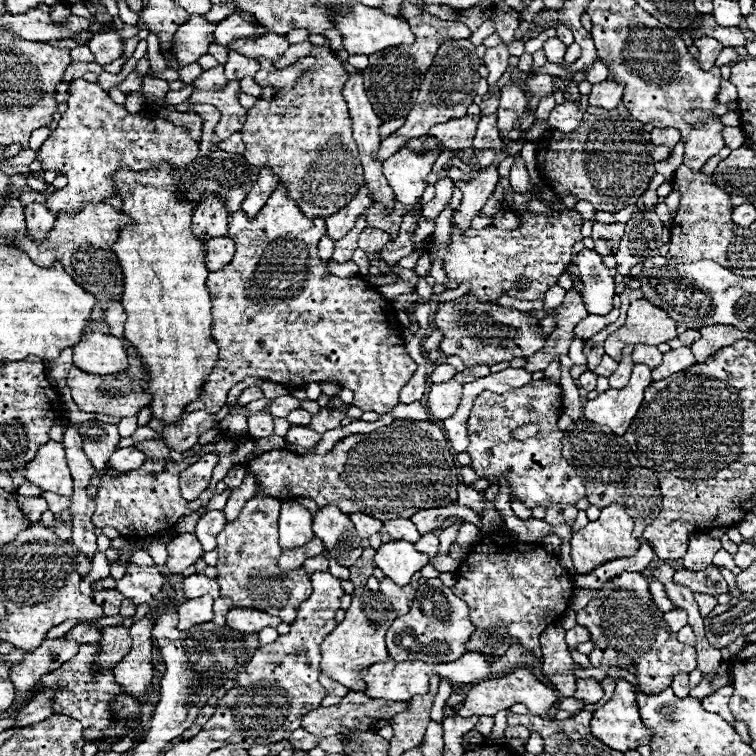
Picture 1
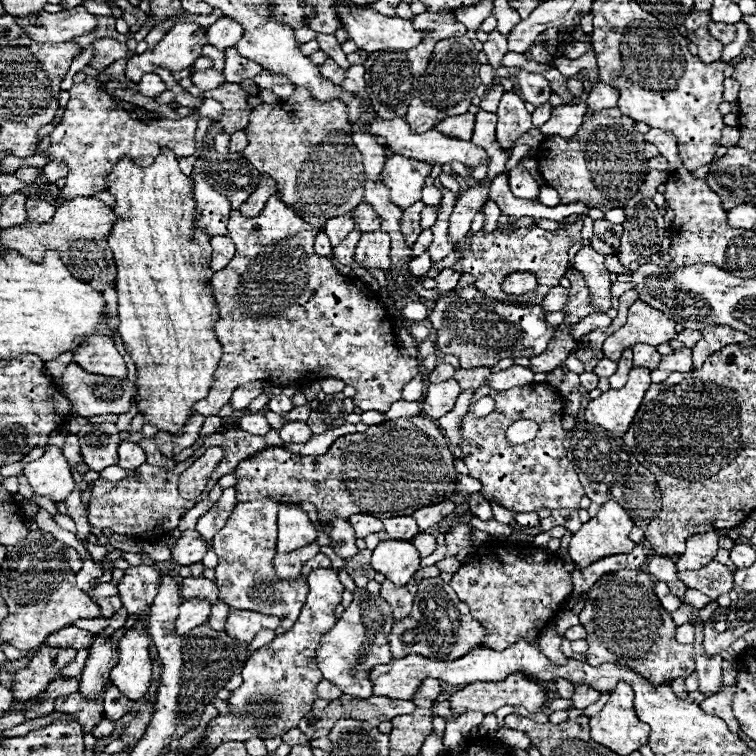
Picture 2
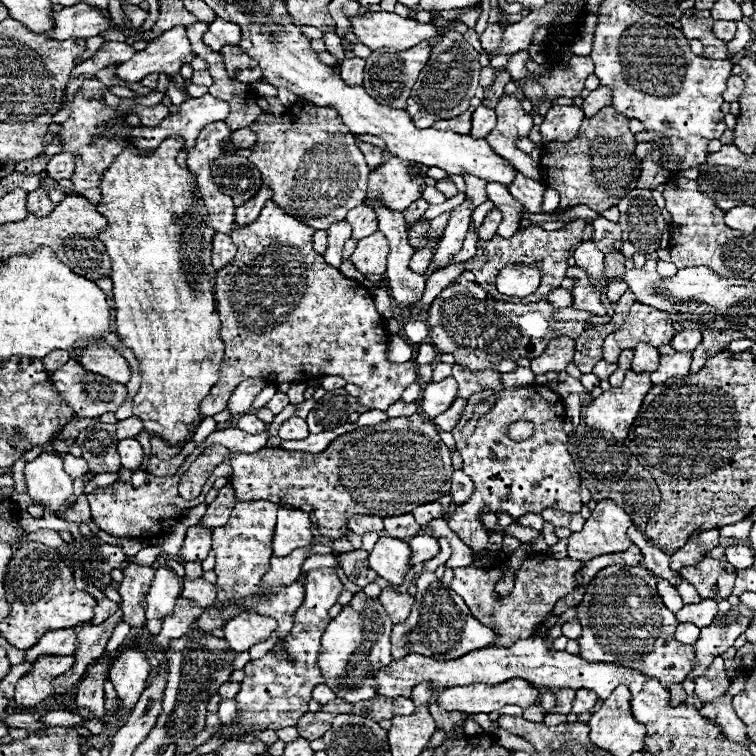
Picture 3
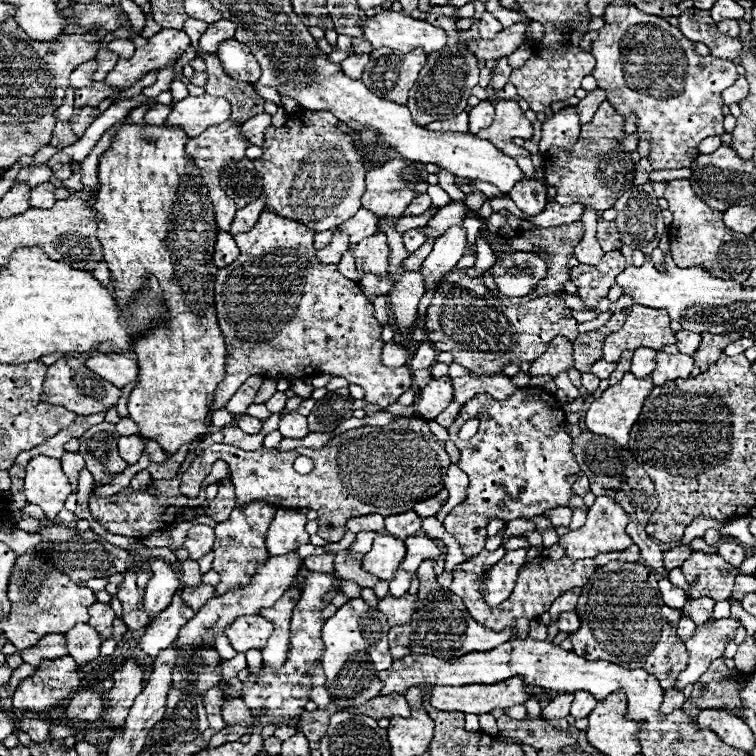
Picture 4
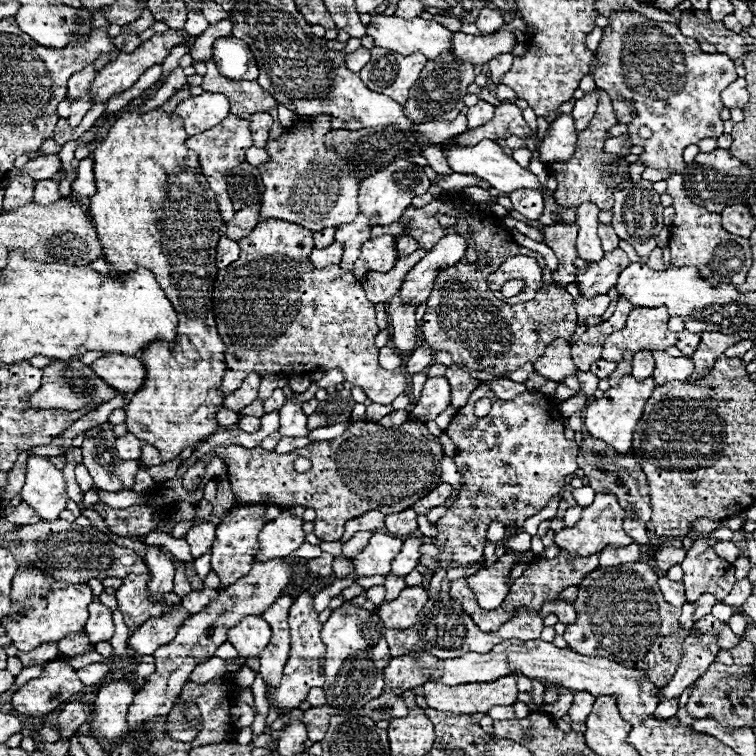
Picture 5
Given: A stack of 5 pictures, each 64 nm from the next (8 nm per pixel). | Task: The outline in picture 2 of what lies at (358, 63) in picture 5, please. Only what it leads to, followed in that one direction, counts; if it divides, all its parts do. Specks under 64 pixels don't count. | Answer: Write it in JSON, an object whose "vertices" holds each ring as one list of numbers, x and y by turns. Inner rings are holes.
{"vertices":[[350,66,348,70,346,70,346,80,340,84,346,92,352,92,352,94,356,94,358,98,362,98,364,100,364,104,368,106,368,100,366,100,366,90,364,90,364,66]]}

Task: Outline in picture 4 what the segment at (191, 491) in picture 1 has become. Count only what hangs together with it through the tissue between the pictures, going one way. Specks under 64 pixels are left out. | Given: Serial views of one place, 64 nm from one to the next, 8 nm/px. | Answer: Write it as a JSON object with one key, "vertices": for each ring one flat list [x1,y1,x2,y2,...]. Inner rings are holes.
{"vertices":[[402,416,388,426,362,426,346,430,332,438,324,448,300,448,300,454,314,462,310,474,298,474,294,470,298,450,280,452,276,448,260,448,244,452,236,446,214,444,184,472,180,492,190,498,196,496,212,464,216,460,224,460,230,466,230,480,236,488,238,502,262,500,278,508,312,508,318,512,318,536,326,542,338,542,346,534,348,518,366,514,392,516,408,512,418,502,436,496,444,490,450,466,444,442,430,432,428,420,422,420,420,416]]}

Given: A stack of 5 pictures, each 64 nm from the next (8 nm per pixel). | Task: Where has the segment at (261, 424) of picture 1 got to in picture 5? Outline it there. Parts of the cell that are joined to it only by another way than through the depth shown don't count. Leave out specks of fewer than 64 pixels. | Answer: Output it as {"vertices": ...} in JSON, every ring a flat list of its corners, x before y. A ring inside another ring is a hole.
{"vertices":[[242,416,240,422,238,422,238,428,248,432,248,434,252,434,252,432,256,432,260,428,260,418,256,418,256,416]]}

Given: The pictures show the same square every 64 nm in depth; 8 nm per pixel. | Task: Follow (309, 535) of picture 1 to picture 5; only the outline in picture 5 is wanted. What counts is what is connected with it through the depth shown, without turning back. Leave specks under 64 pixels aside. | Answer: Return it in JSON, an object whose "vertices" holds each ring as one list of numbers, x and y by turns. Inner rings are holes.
{"vertices":[[282,510,274,520,270,520,262,532,260,532,260,552,256,554,256,560,272,560,290,556,294,550,298,550,306,538,302,530,302,516,294,516,288,510]]}

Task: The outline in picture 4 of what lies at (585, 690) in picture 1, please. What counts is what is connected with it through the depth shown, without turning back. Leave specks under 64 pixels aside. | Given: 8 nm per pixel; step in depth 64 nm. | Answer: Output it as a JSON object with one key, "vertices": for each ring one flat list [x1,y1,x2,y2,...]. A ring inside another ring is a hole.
{"vertices":[[576,692,572,708,570,708,570,714,574,718,584,718,584,716,588,716,588,712,592,712,592,708,596,706,596,702,598,700,590,692]]}

